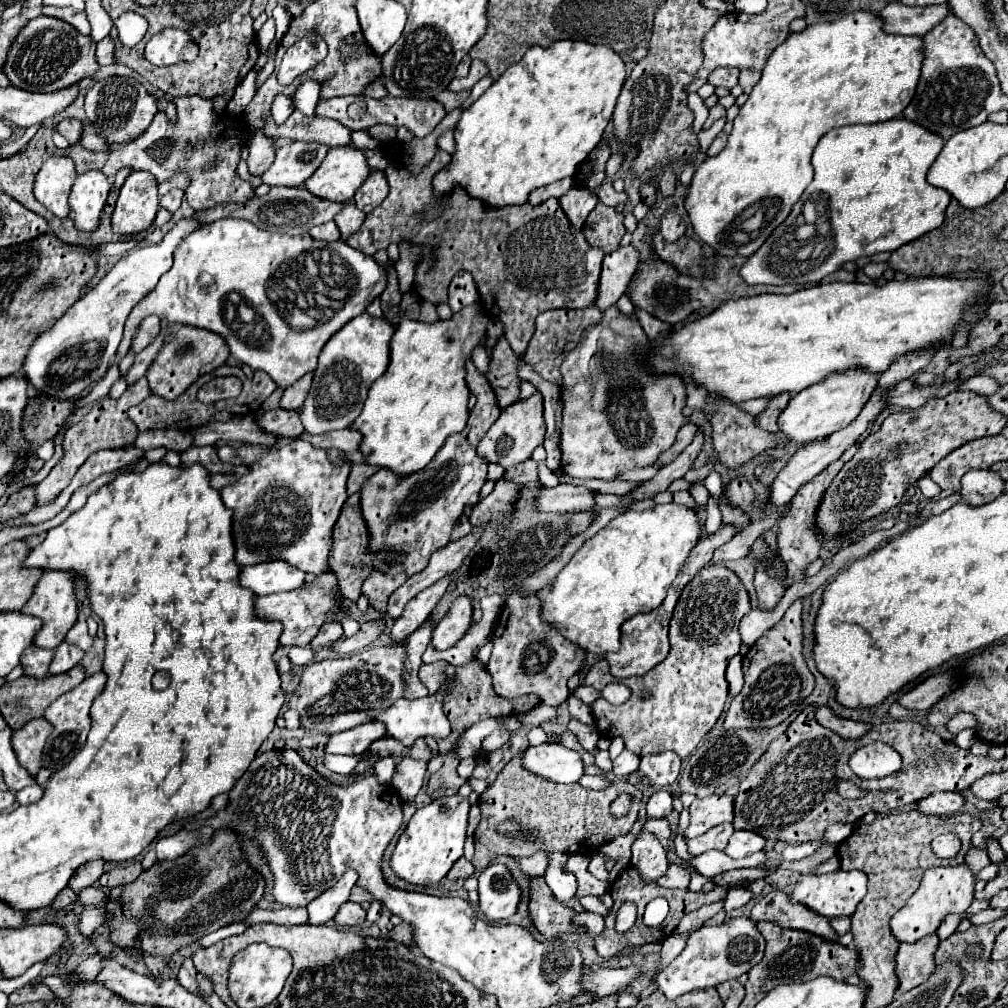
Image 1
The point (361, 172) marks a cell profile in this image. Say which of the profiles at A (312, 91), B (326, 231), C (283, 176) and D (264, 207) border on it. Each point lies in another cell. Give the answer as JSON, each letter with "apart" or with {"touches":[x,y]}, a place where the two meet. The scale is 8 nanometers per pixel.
{"A":"apart","B":"apart","C":{"touches":[316,168]},"D":{"touches":[320,196]}}

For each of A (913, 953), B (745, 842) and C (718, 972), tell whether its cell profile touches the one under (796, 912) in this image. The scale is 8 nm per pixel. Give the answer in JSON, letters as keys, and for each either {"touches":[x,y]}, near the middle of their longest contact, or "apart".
{"A":"apart","B":"apart","C":{"touches":[751,919]}}

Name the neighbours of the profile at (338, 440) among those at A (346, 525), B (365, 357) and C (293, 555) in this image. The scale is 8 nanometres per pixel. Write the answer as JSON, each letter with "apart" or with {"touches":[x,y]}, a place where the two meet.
{"A":"apart","B":{"touches":[326,432]},"C":{"touches":[312,444]}}

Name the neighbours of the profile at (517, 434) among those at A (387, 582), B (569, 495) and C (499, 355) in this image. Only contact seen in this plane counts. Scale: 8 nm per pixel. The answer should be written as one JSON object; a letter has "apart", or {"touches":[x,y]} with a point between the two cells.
{"A":{"touches":[481,439]},"B":"apart","C":{"touches":[509,405]}}

